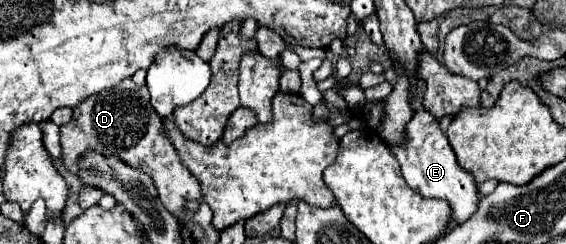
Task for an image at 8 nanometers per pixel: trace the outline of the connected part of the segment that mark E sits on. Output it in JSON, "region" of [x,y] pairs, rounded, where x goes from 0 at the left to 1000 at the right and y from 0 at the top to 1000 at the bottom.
{"region":[[[740,451],[719,500],[716,549],[719,549],[719,582],[687,598],[687,615],[701,648],[701,664],[708,672],[712,730],[719,738],[719,754],[733,787],[740,787],[744,803],[786,811],[800,852],[797,926],[822,910],[843,861],[843,836],[846,836],[843,754],[839,754],[836,721],[807,672],[807,648],[804,648],[804,623],[800,623],[793,574],[790,574],[790,549],[783,549],[783,533],[776,525],[776,492],[769,492],[751,451]]]}

